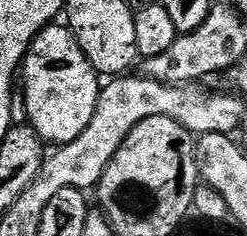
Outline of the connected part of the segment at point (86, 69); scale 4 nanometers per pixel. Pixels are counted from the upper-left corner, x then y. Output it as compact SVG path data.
M58 25L44 28L33 40L20 72L22 80L24 76L24 108L28 116L27 123L45 143L63 146L74 143L90 126L97 110L97 103L101 99L102 81L100 82L101 77L95 63L89 59L87 51L80 44L77 33L67 25Z

